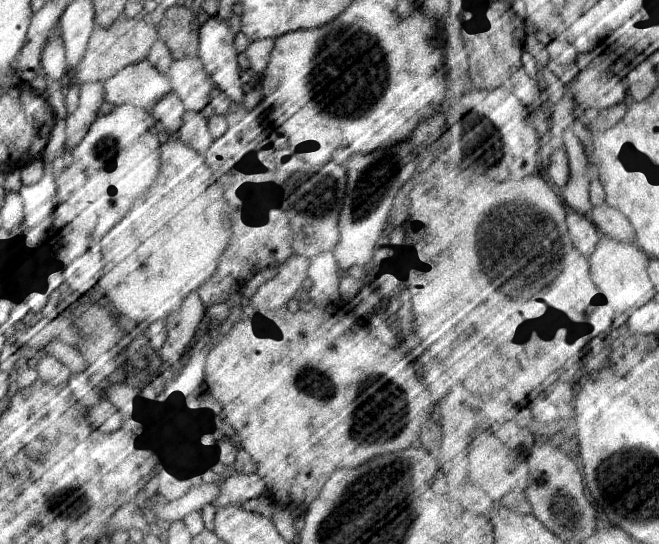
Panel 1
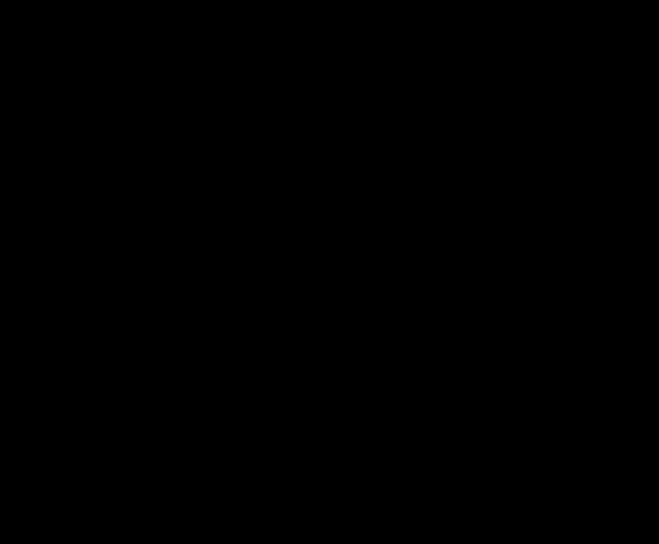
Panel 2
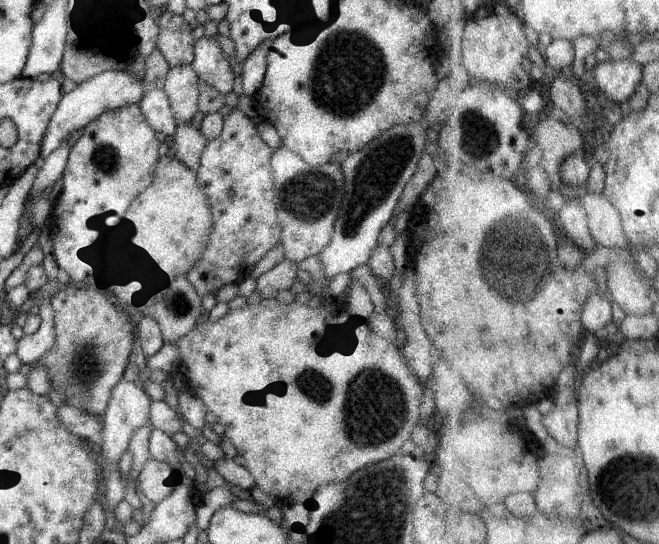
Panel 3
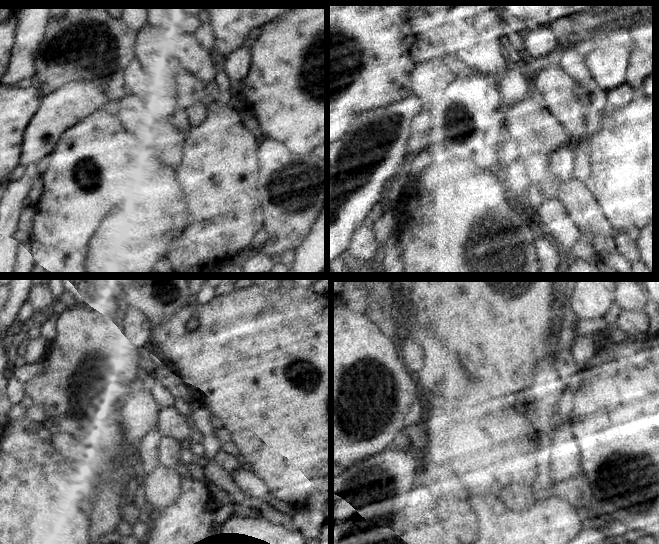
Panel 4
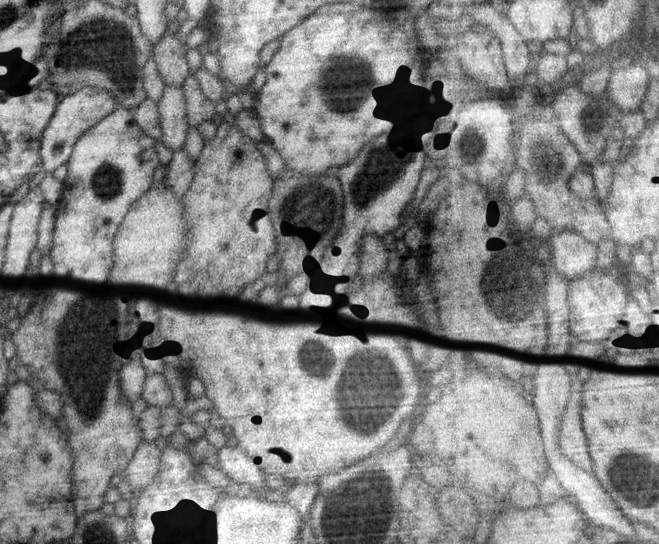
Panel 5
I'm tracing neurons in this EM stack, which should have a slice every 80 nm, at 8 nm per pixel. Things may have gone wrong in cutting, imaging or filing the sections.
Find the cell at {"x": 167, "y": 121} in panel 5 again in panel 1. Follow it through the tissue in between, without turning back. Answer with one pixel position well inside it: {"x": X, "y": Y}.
{"x": 187, "y": 80}

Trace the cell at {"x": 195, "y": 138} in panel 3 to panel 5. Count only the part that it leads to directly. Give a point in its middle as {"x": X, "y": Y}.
{"x": 178, "y": 174}

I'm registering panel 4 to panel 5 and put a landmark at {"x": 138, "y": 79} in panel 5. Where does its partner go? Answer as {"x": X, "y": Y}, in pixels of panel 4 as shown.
{"x": 119, "y": 75}

